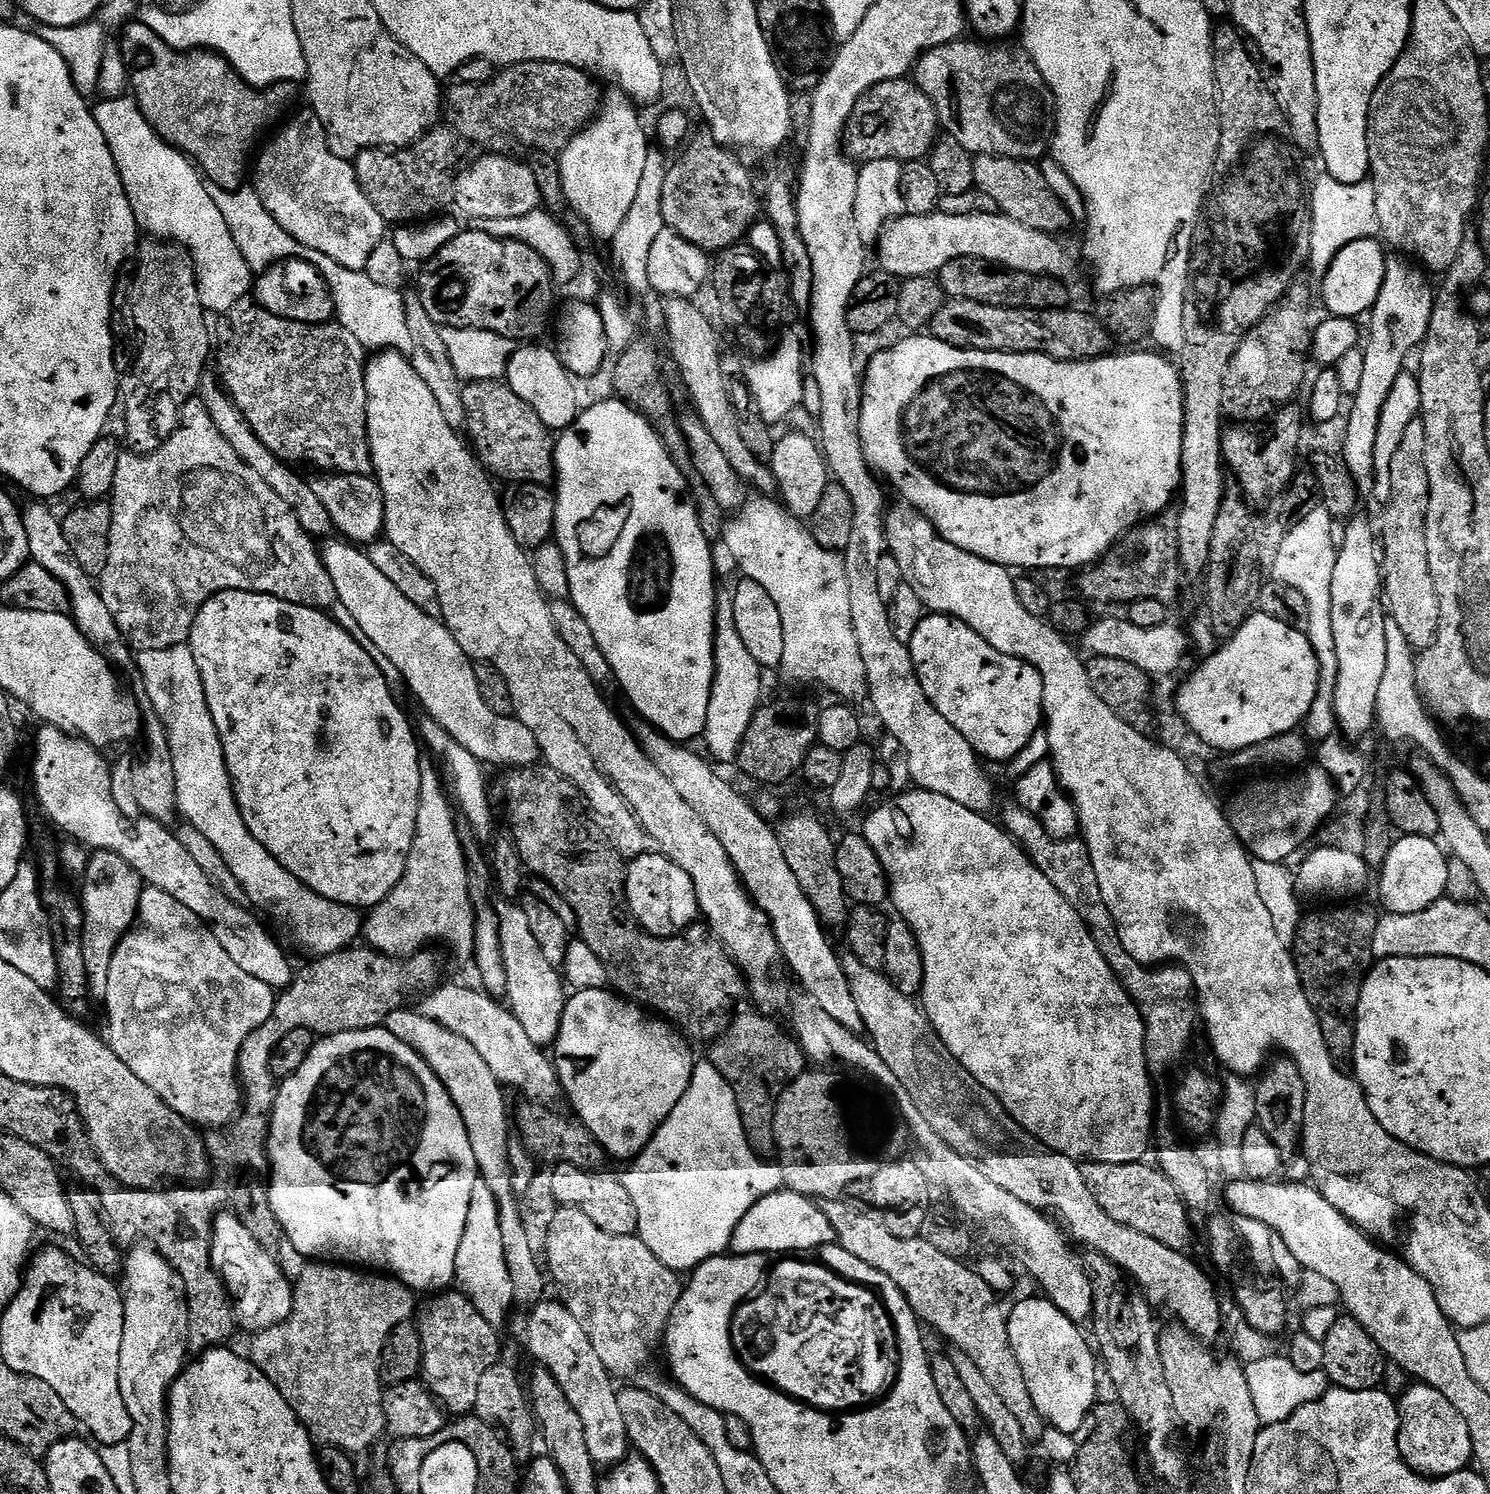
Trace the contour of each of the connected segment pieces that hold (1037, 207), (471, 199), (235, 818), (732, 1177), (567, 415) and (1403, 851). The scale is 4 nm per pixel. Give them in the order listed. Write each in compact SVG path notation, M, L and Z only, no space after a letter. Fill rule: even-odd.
M976 156L974 159L975 191L987 194L998 202L1000 212L1014 222L1022 222L1022 226L1030 226L1030 230L1060 234L1070 217L1064 211L1063 204L1046 186L1046 178L1042 178L1039 167L1030 160L1015 160L1005 156Z
M484 154L481 160L476 160L472 168L465 167L454 181L454 204L461 208L466 215L472 216L473 221L493 220L494 218L522 218L522 214L530 214L541 207L542 197L536 176L527 163L519 164L516 160L508 160L504 154Z
M179 644L166 650L136 652L134 664L137 669L140 667L139 679L148 701L168 735L170 754L174 758L179 815L193 824L216 847L218 854L222 854L226 866L230 866L230 874L238 878L247 903L253 909L261 908L256 910L265 917L277 920L306 951L313 952L313 957L329 956L353 947L362 936L361 913L310 890L294 878L290 870L283 868L254 834L250 834L232 789L224 747L206 702L202 674L198 674L198 662L194 662L192 649L187 644Z
M707 1062L697 1063L693 1067L692 1081L686 1090L686 1094L682 1094L678 1106L674 1106L674 1110L668 1115L666 1122L660 1124L660 1129L654 1134L654 1138L648 1143L648 1147L643 1148L639 1156L631 1161L629 1168L632 1169L626 1174L623 1173L622 1179L626 1190L630 1190L630 1198L633 1200L634 1206L638 1209L638 1235L640 1240L646 1242L646 1246L650 1246L654 1258L658 1258L658 1262L662 1262L662 1266L666 1266L671 1272L677 1274L691 1273L702 1262L706 1262L715 1256L725 1255L732 1247L732 1235L738 1226L738 1222L742 1222L742 1218L746 1218L746 1210L750 1210L750 1206L754 1206L762 1198L784 1188L784 1175L779 1163L761 1160L759 1156L754 1154L754 1150L750 1150L750 1142L746 1142L746 1134L742 1130L742 1118L734 1090L726 1082L726 1078L722 1078L722 1074L718 1074L715 1066Z
M520 346L512 353L508 360L506 383L508 387L542 418L542 422L549 430L563 430L577 423L578 409L575 404L574 391L571 386L572 373L564 368L557 353L550 347L532 348L536 346Z
M1397 837L1378 872L1378 896L1384 906L1383 911L1389 915L1420 913L1443 899L1448 879L1448 859L1443 847L1433 837Z

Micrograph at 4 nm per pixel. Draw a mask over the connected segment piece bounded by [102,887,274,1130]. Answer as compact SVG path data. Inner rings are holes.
M145 887L142 898L140 899L140 913L136 915L136 923L132 925L132 931L127 932L127 934L124 936L123 942L121 942L118 946L118 950L114 954L114 962L110 962L110 978L106 982L106 994L104 995L104 999L102 1001L103 1007L108 1007L108 1032L106 1031L106 1039L109 1046L114 1050L114 1054L118 1054L118 1058L122 1058L122 1062L126 1062L126 1066L130 1066L130 1070L134 1070L136 1077L142 1078L142 1082L146 1082L146 1086L150 1086L150 1090L154 1090L154 1094L158 1094L158 1098L162 1098L162 1102L166 1102L166 1106L170 1106L170 1110L177 1112L182 1119L188 1121L188 1123L193 1126L199 1126L204 1130L219 1130L231 1124L232 1121L236 1119L238 1113L242 1108L240 1101L242 1092L238 1087L237 1077L235 1075L232 1075L232 1073L236 1072L236 1059L238 1058L240 1047L242 1046L242 1042L245 1038L245 1033L243 1031L240 1032L240 1000L244 1004L256 1004L257 1012L255 1019L257 1021L261 1021L265 1020L266 1017L270 1015L270 1001L273 999L273 996L274 990L270 986L266 986L266 982L258 982L258 978L250 978L249 976L240 973L240 971L238 970L238 965L236 965L236 963L231 960L230 954L226 954L226 950L222 950L222 945L218 942L218 938L214 938L214 934L212 933L211 928L209 928L207 924L204 924L202 922L202 918L198 918L198 914L194 914L191 910L186 910L186 906L182 906L182 902L178 902L176 899L170 898L170 894L166 894L165 892L158 890L157 888ZM200 1060L212 1060L212 1064L216 1068L220 1068L224 1064L225 1070L230 1072L232 1076L227 1076L226 1073L220 1072L216 1076L217 1082L220 1083L220 1088L212 1088L209 1090L209 1092L200 1092Z

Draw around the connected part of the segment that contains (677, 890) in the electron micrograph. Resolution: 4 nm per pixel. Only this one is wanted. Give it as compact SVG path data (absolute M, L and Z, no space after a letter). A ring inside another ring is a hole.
M653 852L637 855L627 865L626 879L632 917L644 931L654 936L678 936L697 923L700 903L696 897L694 882L690 882L690 874L686 874L682 866L670 862L670 858Z

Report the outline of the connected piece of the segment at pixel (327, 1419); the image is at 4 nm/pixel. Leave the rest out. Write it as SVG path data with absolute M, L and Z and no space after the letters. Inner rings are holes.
M308 1262L305 1263L302 1274L294 1281L292 1313L278 1326L270 1326L251 1337L252 1352L250 1351L250 1359L254 1367L262 1370L266 1374L266 1378L270 1378L270 1382L274 1382L278 1394L282 1394L282 1398L286 1398L290 1410L294 1410L294 1414L304 1423L304 1427L308 1429L308 1435L312 1437L317 1445L359 1454L359 1452L366 1451L367 1448L374 1447L379 1442L380 1435L382 1437L385 1435L388 1423L386 1422L386 1410L384 1409L384 1390L386 1385L380 1374L382 1354L393 1330L399 1324L409 1323L413 1319L417 1308L418 1300L412 1289L407 1288L404 1283L391 1275L377 1274L372 1270L357 1270L352 1266L341 1266L331 1262Z

